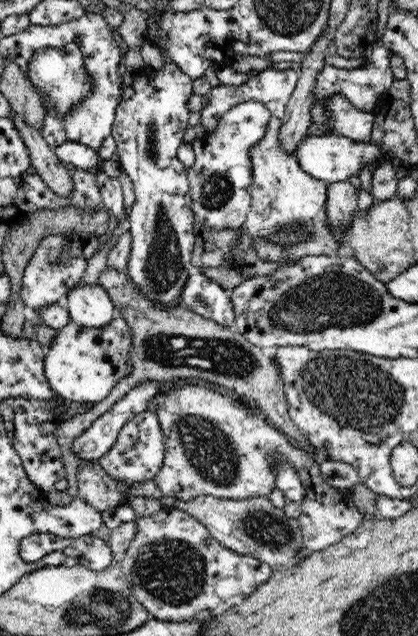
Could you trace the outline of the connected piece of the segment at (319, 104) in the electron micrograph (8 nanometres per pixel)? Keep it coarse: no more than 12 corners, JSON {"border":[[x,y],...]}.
{"border":[[376,39],[365,67],[318,74],[309,136],[332,134],[333,94],[373,113],[394,83],[390,52]]}

